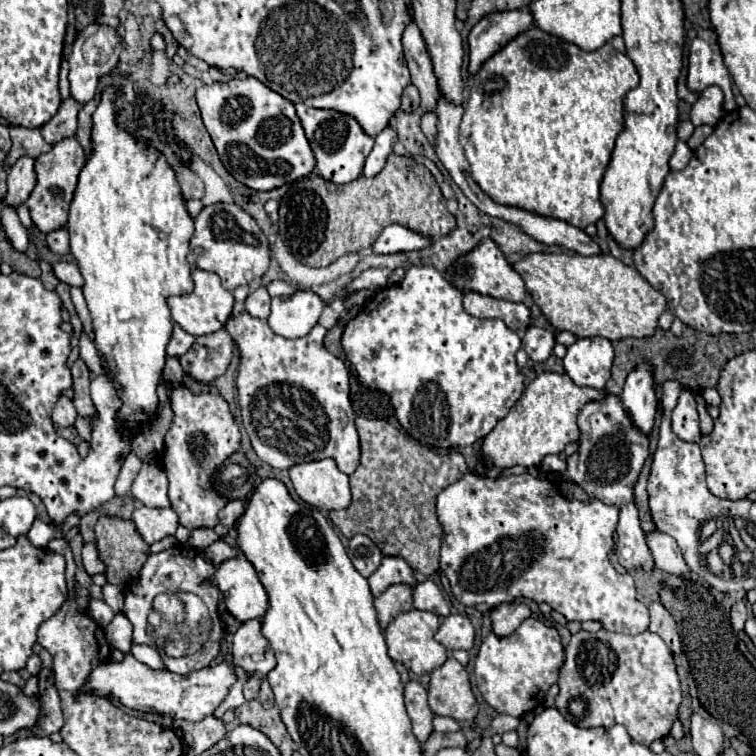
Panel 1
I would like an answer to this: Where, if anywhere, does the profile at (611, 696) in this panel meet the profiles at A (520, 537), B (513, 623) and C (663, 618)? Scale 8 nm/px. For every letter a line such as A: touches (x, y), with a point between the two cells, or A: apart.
A: touches (622, 632)
B: apart
C: touches (663, 640)

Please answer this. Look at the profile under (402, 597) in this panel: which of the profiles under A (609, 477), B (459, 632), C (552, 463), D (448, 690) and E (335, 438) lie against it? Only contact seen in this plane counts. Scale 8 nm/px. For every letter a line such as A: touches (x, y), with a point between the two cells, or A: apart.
A: apart
B: apart
C: apart
D: apart
E: apart

